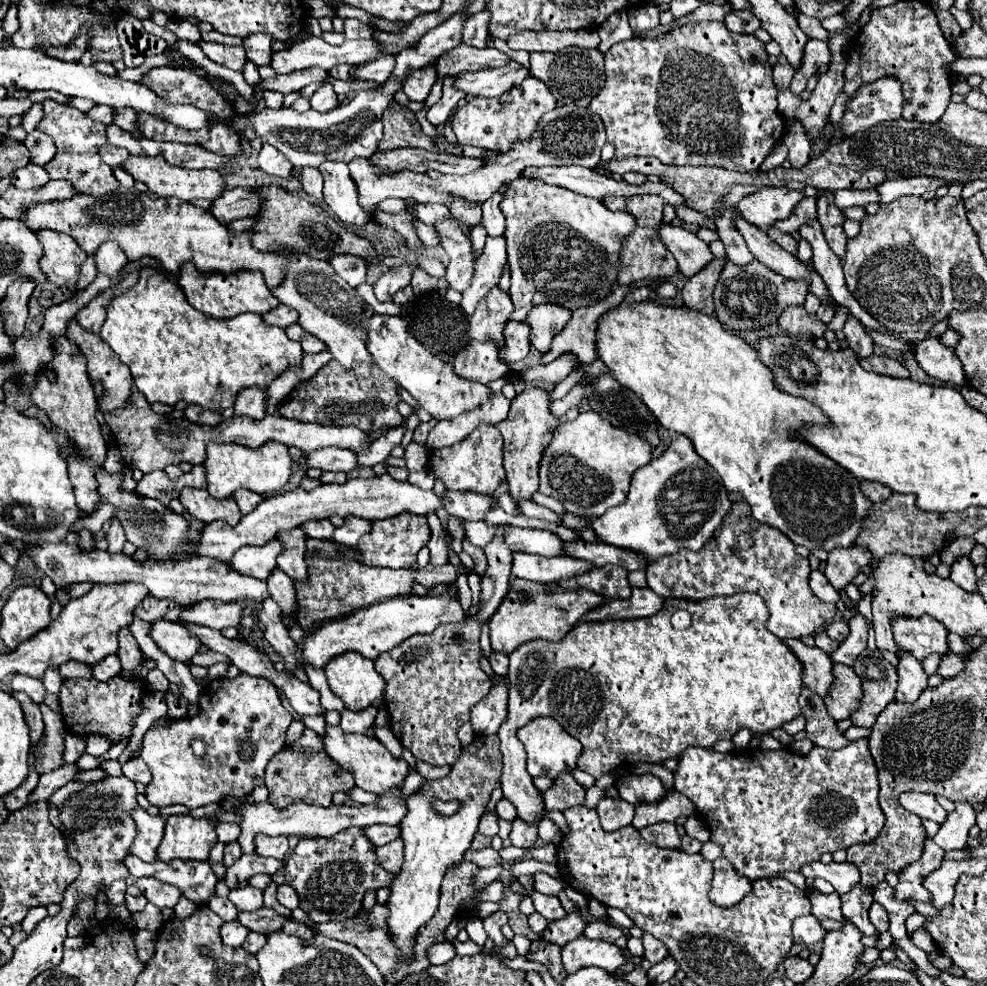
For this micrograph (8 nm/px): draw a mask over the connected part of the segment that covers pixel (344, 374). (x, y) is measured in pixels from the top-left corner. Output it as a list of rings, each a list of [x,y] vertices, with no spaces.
[[[332,359],[316,373],[316,377],[294,391],[290,401],[280,407],[280,415],[320,425],[356,425],[364,431],[388,431],[404,423],[404,417],[398,413],[398,403],[398,383],[378,367],[356,367],[356,371],[344,371],[344,367]]]

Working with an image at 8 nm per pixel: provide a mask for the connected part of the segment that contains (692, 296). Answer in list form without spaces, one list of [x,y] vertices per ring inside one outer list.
[[[727,257],[710,261],[702,271],[698,271],[694,277],[688,279],[688,283],[682,289],[682,299],[684,307],[698,311],[698,313],[708,313],[712,315],[714,303],[712,303],[712,291],[718,281],[718,273],[723,269]]]

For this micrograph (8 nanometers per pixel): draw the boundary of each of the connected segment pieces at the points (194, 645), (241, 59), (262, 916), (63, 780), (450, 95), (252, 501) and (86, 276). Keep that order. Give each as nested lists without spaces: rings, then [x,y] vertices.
[[[156,621],[152,625],[152,639],[156,639],[156,645],[162,647],[172,659],[188,661],[192,659],[200,649],[200,639],[190,633],[182,623],[170,623],[170,621]]]
[[[200,43],[200,47],[204,49],[204,53],[220,63],[220,65],[226,65],[234,71],[244,71],[244,65],[248,61],[246,57],[246,49],[244,47],[230,47],[230,45],[220,45],[220,43]]]
[[[262,907],[262,909],[252,911],[252,913],[240,913],[238,915],[238,921],[244,923],[250,931],[258,931],[258,933],[266,933],[266,935],[280,931],[288,919],[290,917],[284,917],[284,915],[280,915],[268,907]]]
[[[64,765],[60,769],[54,769],[50,773],[40,775],[38,787],[28,797],[28,805],[34,805],[38,801],[46,801],[56,789],[60,789],[62,785],[66,785],[68,781],[72,781],[74,775],[76,775],[76,765]]]
[[[444,77],[444,89],[442,89],[444,95],[442,95],[442,99],[440,99],[438,103],[434,103],[434,105],[428,109],[428,113],[426,113],[426,119],[428,119],[432,125],[448,123],[448,117],[450,117],[452,109],[456,109],[456,103],[466,97],[462,91],[456,91],[456,89],[452,87],[452,83],[454,83],[454,79]]]
[[[236,491],[232,497],[236,499],[236,503],[238,503],[242,515],[246,515],[248,511],[252,511],[252,509],[262,501],[262,497],[256,495],[254,491]]]
[[[88,255],[88,259],[86,259],[84,265],[82,265],[82,271],[80,271],[80,279],[78,279],[78,283],[76,283],[76,289],[78,289],[78,291],[80,291],[80,289],[86,289],[86,287],[96,279],[96,275],[98,275],[98,271],[96,271],[94,259],[92,259],[92,255]]]

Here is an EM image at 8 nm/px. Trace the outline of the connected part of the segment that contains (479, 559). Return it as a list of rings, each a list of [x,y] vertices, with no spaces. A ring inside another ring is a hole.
[[[466,538],[463,539],[462,549],[472,557],[474,565],[476,566],[475,571],[478,574],[478,576],[482,578],[482,574],[479,573],[484,573],[485,570],[481,570],[480,568],[481,566],[483,566],[483,568],[485,567],[486,569],[488,565],[483,549],[480,549],[479,547],[476,547],[471,543],[468,543],[468,540]]]

